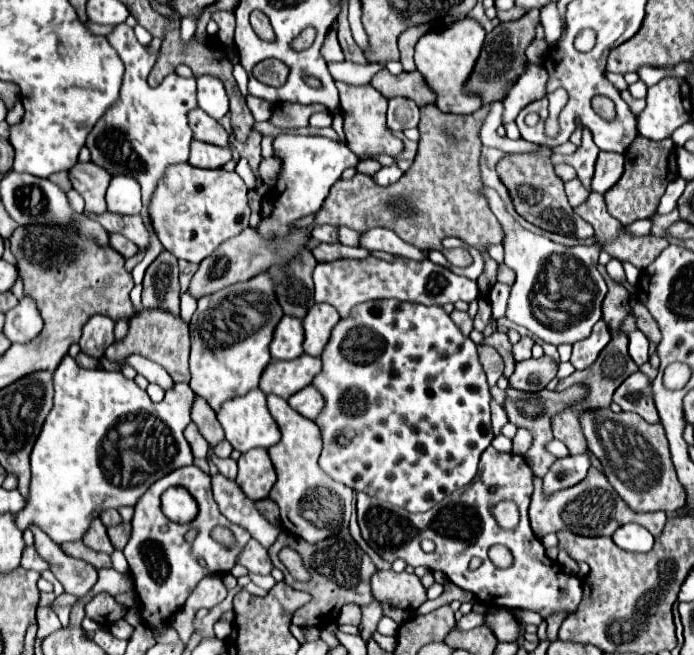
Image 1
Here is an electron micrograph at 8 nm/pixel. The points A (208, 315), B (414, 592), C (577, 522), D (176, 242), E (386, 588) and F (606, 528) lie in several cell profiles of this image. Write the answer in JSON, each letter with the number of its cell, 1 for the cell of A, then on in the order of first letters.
{"A":1,"B":2,"C":3,"D":4,"E":2,"F":3}

